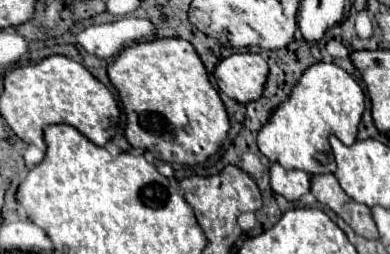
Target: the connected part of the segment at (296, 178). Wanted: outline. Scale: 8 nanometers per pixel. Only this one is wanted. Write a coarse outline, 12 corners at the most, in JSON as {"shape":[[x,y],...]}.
{"shape":[[270,166],[270,186],[290,202],[310,190],[302,170]]}

